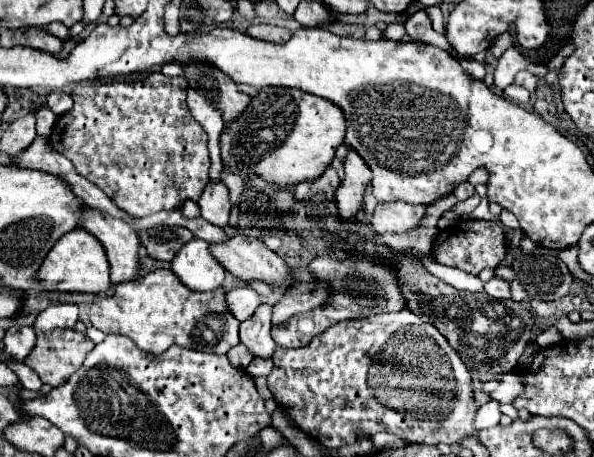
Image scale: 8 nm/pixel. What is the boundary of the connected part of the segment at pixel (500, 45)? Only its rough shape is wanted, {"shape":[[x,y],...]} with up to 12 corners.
{"shape":[[509,32],[493,42],[493,58],[501,58],[507,48],[513,46]]}

